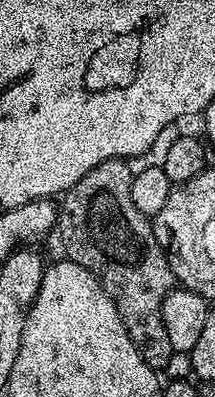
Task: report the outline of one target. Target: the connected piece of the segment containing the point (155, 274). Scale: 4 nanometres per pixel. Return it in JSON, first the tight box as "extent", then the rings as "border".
{"extent":[55,158,175,372],"border":[[[112,158],[103,160],[103,164],[95,164],[95,168],[91,168],[91,172],[87,172],[79,184],[65,191],[60,199],[55,230],[61,233],[64,257],[87,268],[87,272],[91,272],[99,284],[103,284],[107,296],[111,296],[115,304],[115,312],[119,312],[119,320],[123,320],[123,328],[127,328],[127,336],[131,336],[131,344],[139,348],[139,356],[143,356],[152,370],[161,372],[175,358],[171,340],[167,340],[167,328],[163,328],[163,300],[175,289],[175,279],[171,264],[157,242],[152,221],[143,212],[139,212],[135,204],[131,204],[133,175],[128,161],[123,158]]]}

